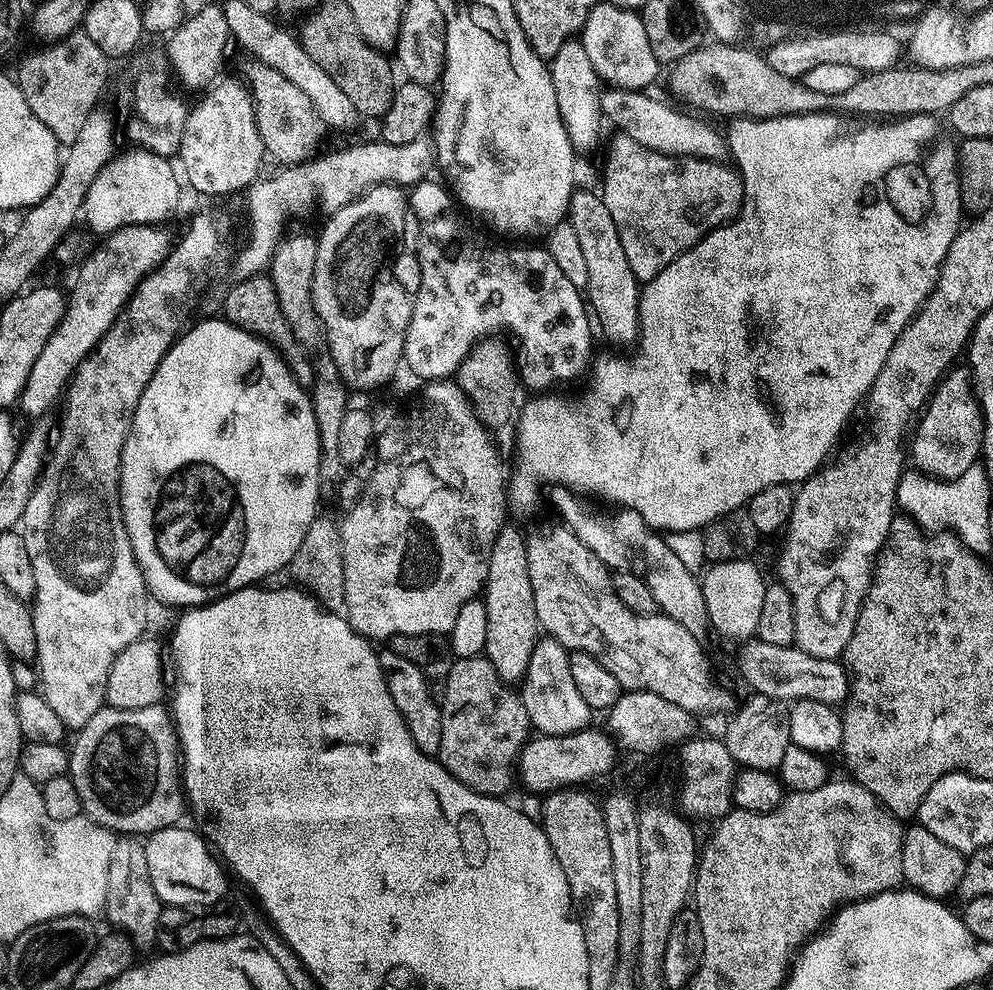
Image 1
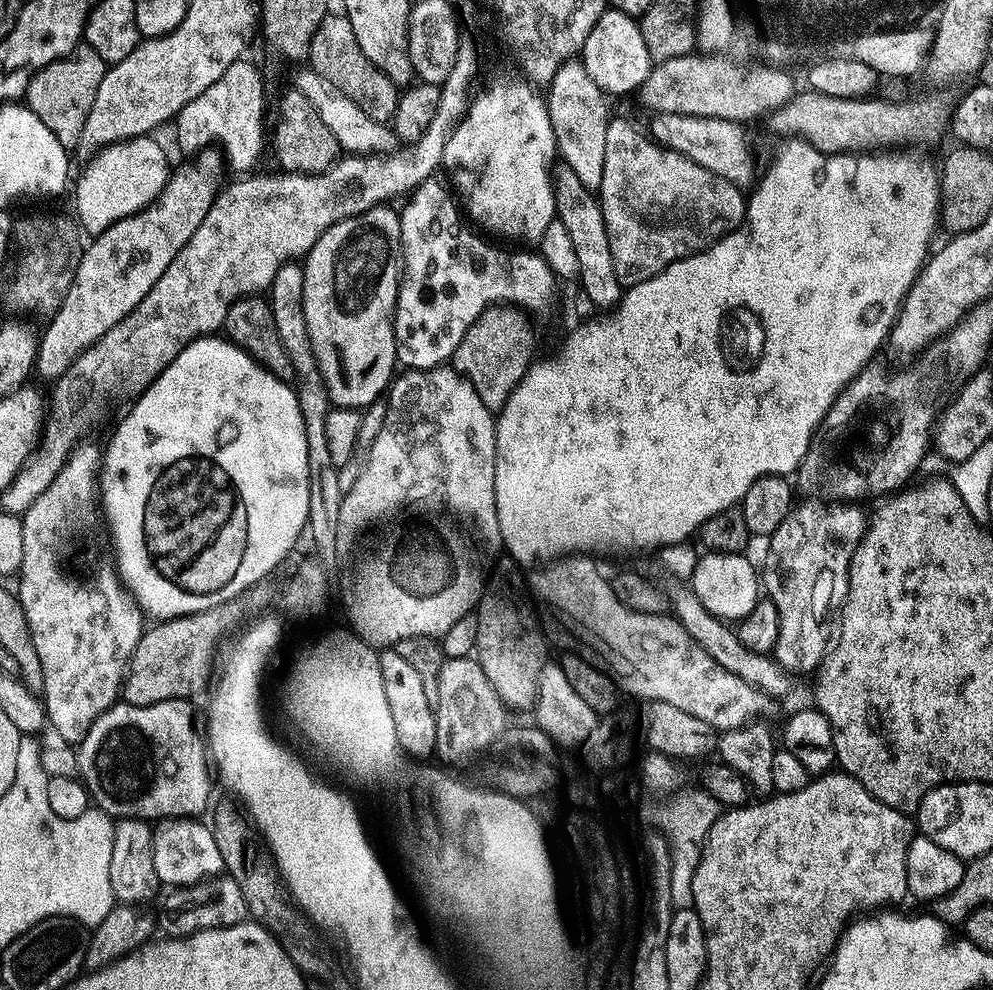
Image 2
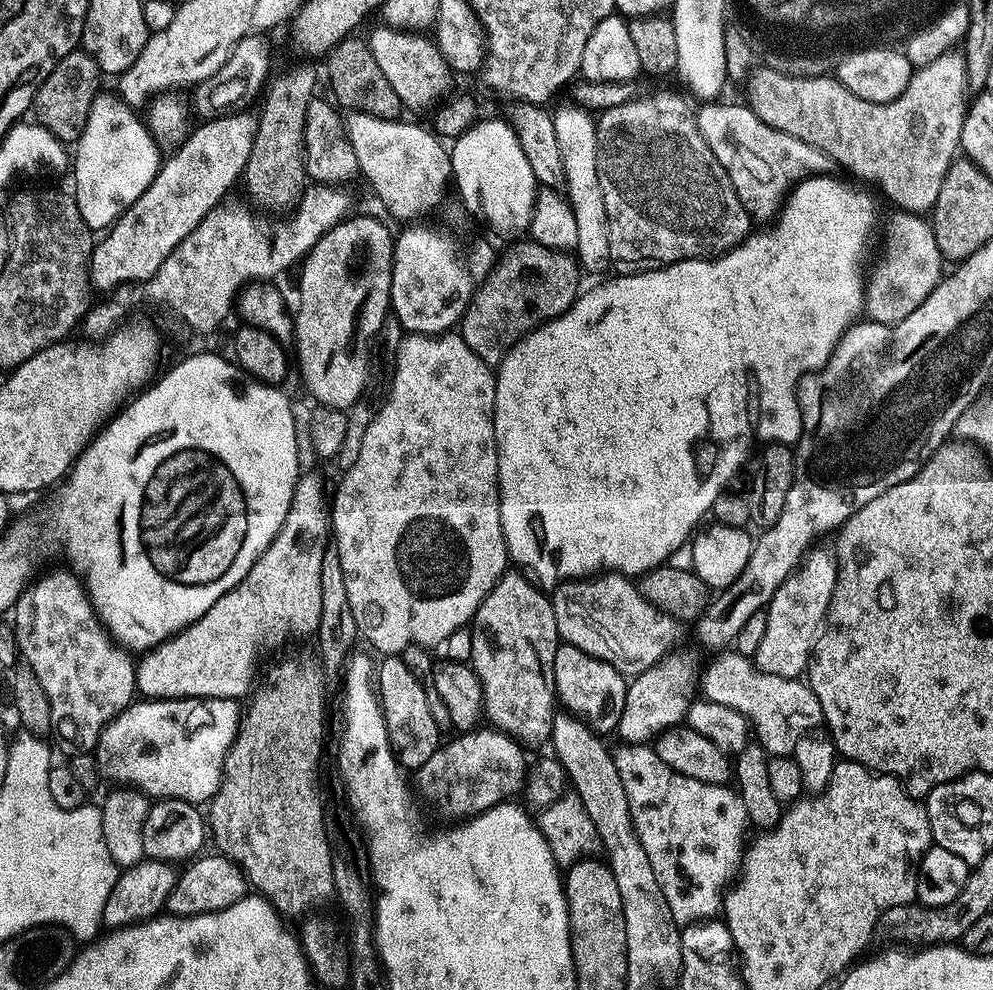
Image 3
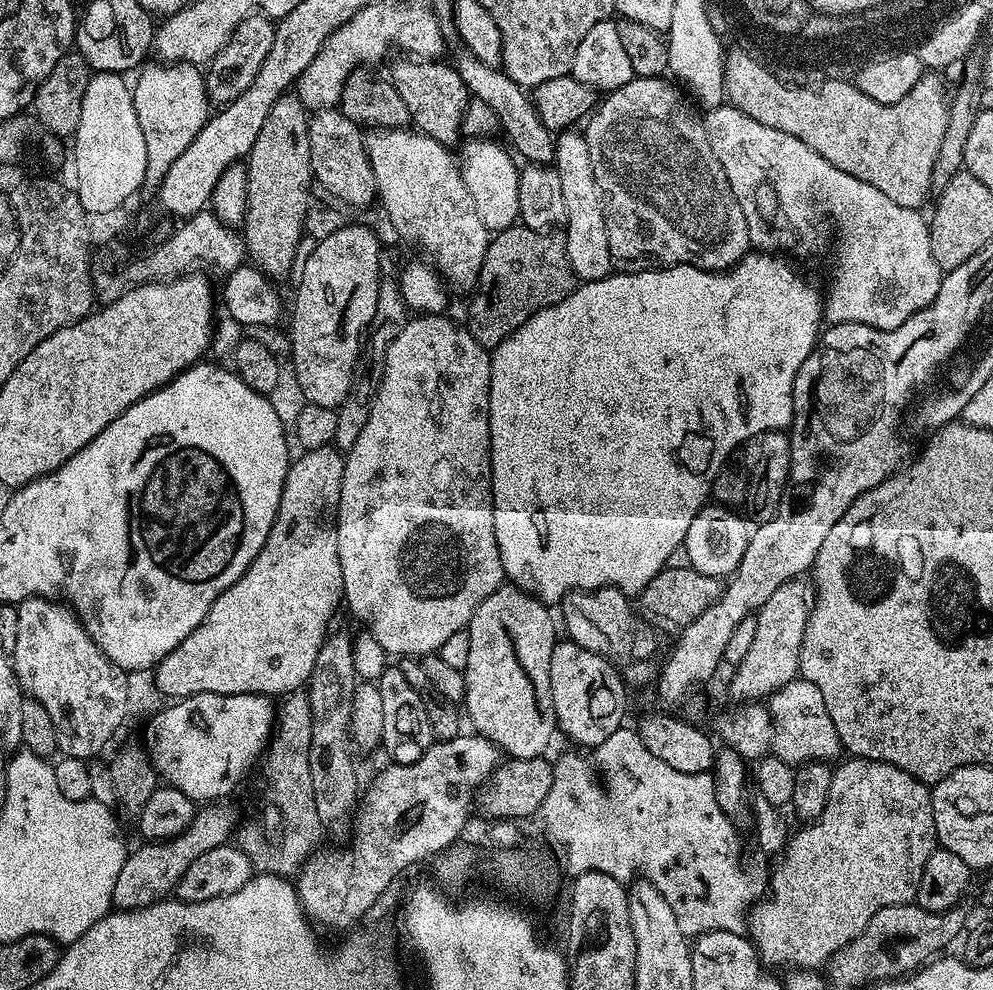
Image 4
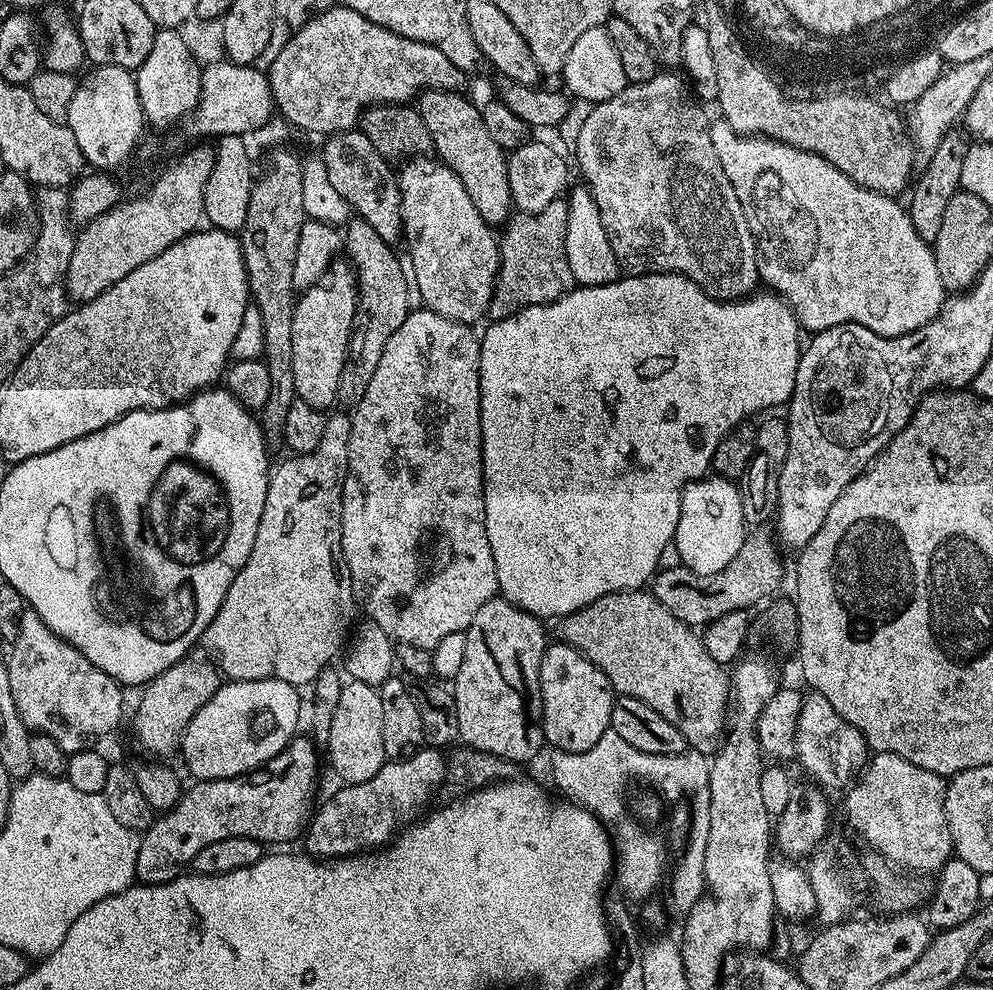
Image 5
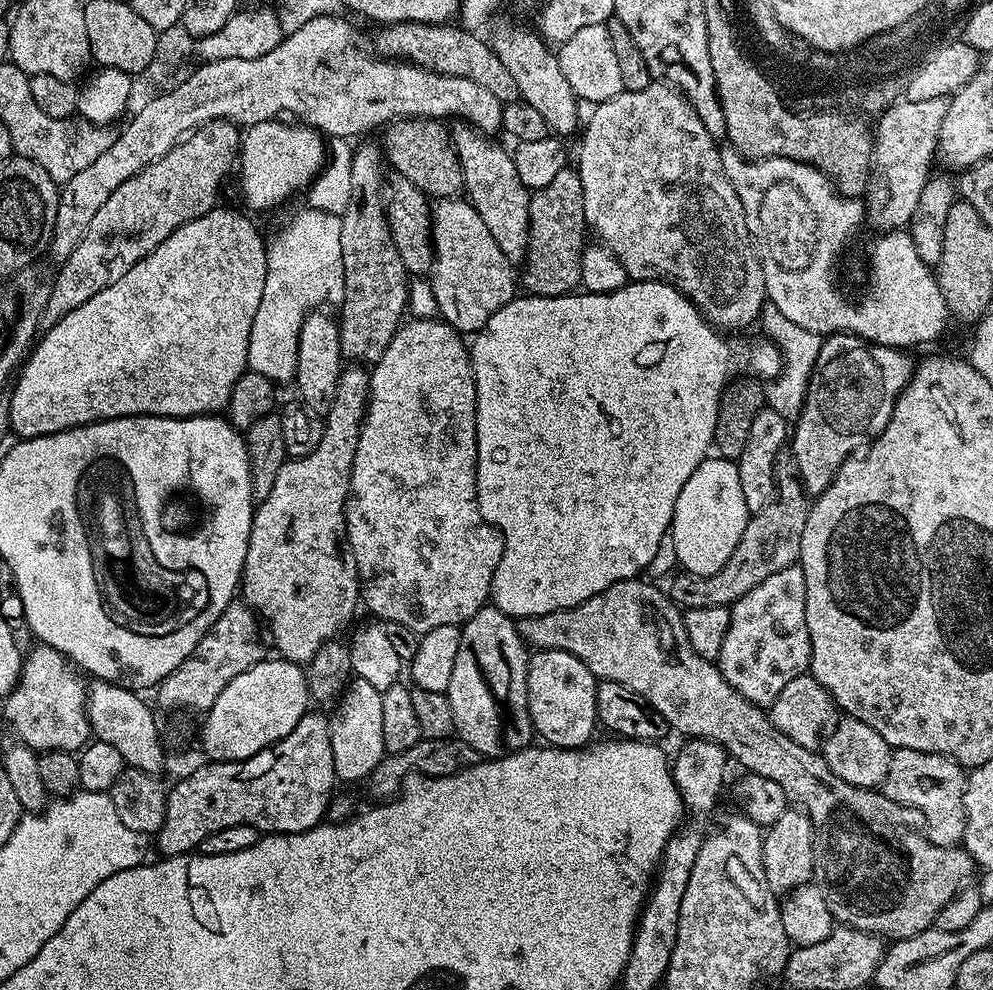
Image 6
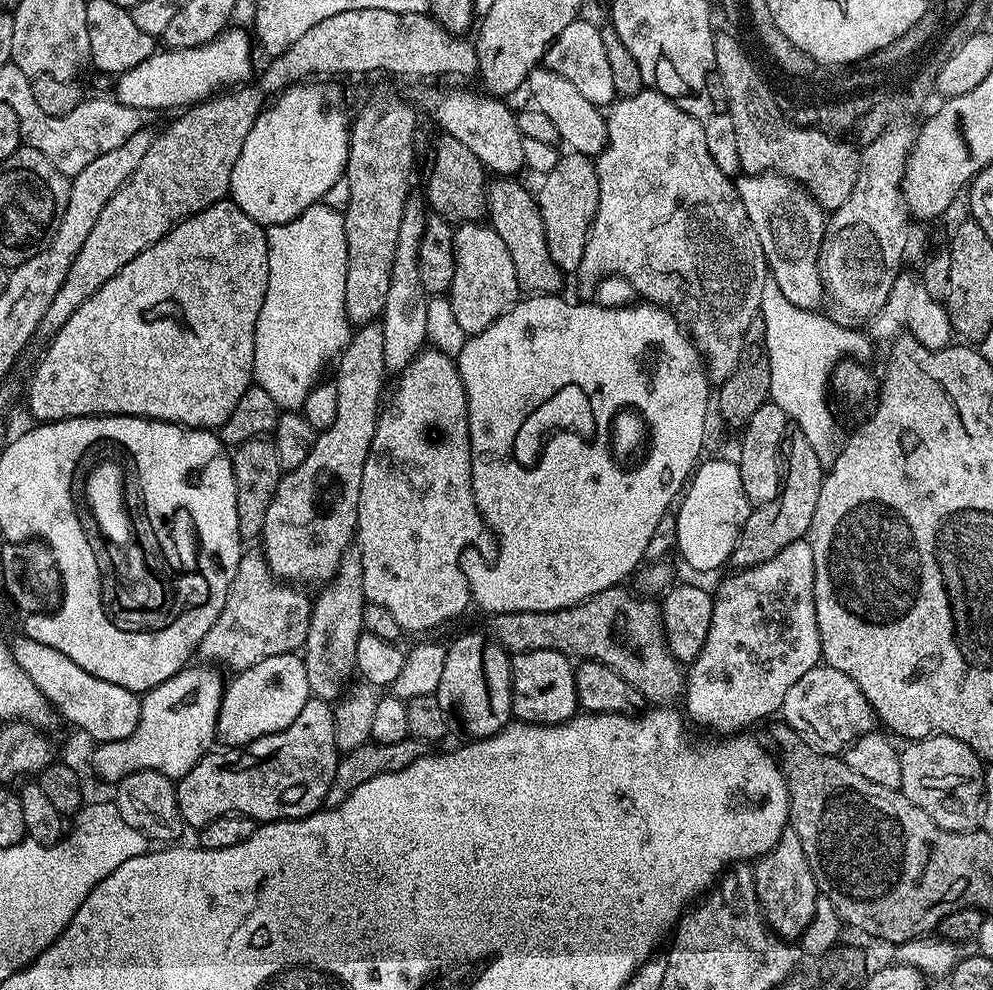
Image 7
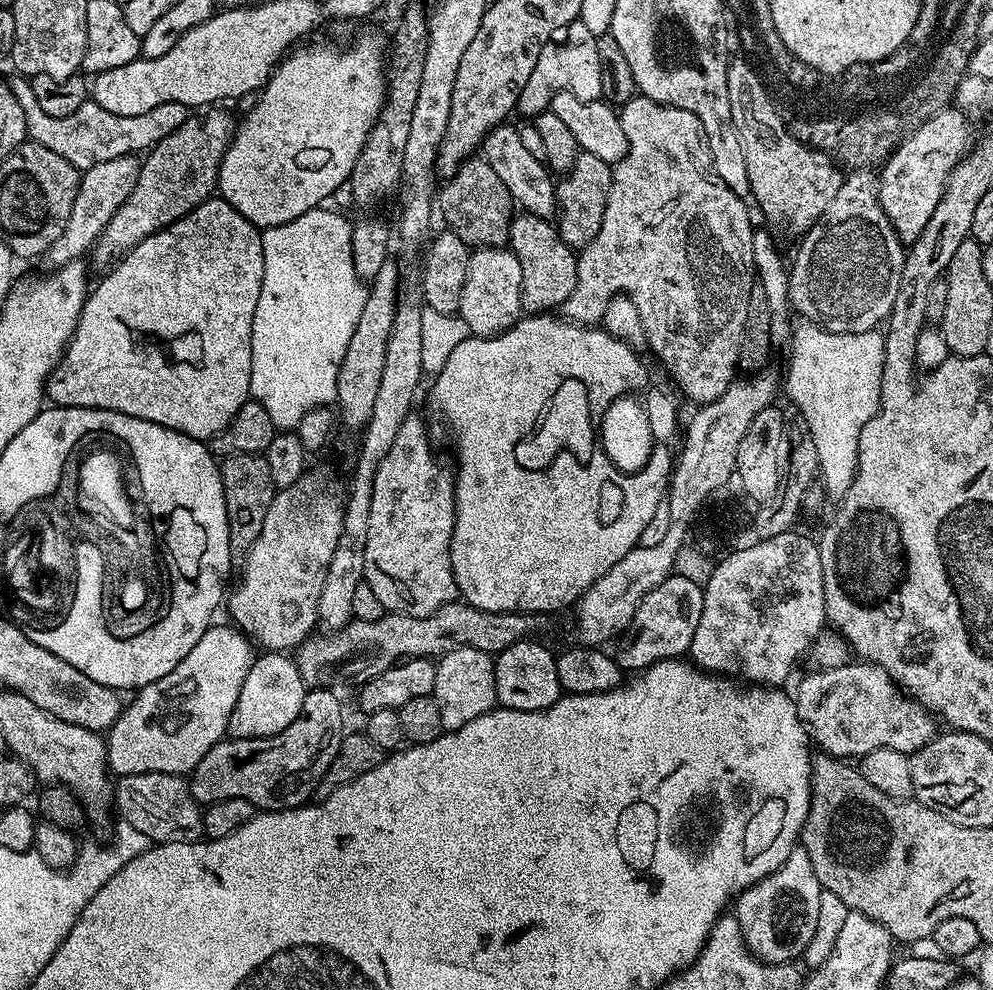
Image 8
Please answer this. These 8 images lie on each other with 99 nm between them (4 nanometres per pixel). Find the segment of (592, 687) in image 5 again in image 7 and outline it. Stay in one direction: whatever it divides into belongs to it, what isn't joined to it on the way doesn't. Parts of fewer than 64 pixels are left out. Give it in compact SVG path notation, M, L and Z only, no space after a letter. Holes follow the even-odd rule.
M530 650L512 656L512 715L525 724L562 724L577 715L573 661L554 650Z

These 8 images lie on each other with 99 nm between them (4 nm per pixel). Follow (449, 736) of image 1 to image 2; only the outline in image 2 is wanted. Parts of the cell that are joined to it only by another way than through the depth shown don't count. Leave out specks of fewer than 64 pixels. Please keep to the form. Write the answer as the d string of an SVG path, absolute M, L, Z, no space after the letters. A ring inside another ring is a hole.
M472 656L453 660L445 659L438 674L438 702L436 709L436 750L435 755L445 760L443 763L464 764L471 756L488 748L504 732L508 724L509 709L504 707L498 690L490 686L486 670Z

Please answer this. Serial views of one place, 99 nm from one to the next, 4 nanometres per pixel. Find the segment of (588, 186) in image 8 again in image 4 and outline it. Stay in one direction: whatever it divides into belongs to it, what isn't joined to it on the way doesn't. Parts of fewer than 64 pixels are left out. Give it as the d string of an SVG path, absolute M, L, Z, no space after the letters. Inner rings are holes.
M513 226L495 233L488 241L488 249L486 250L486 258L484 259L484 265L480 271L480 281L476 283L475 291L471 293L470 299L472 299L472 305L468 308L468 321L466 321L466 327L468 333L472 335L482 348L489 350L497 348L505 338L510 335L514 330L518 330L518 326L522 326L530 317L533 316L538 310L548 308L552 304L562 302L567 296L571 294L578 286L576 275L572 273L572 267L568 261L568 255L566 254L566 246L564 245L564 237L559 231L549 230L547 232L535 232L529 228L523 226Z

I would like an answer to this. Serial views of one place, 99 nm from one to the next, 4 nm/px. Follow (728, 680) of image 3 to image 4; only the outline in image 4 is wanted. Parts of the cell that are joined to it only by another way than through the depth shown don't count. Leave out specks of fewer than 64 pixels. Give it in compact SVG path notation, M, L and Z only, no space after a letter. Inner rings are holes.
M803 678L791 680L769 696L768 709L773 726L772 752L782 762L799 766L809 762L832 762L837 759L836 755L841 755L837 728L814 683Z

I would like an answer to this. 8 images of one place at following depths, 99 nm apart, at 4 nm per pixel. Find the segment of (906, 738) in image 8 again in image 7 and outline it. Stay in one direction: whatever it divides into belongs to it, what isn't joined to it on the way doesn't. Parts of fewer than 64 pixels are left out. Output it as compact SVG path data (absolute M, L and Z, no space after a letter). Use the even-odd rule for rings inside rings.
M817 666L794 683L785 694L782 707L783 723L788 724L814 750L835 756L843 753L859 736L877 727L876 711L866 702L866 694L858 690L852 678L840 670Z

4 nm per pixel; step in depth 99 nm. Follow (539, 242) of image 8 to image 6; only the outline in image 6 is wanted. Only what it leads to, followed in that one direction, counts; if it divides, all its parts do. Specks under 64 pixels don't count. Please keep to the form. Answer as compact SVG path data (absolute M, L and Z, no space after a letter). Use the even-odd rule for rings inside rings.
M463 122L451 125L452 142L462 166L464 192L472 208L478 210L478 218L486 222L486 230L498 242L498 250L506 254L512 265L523 265L528 254L528 207L532 192L518 178L518 166L514 166L512 152L495 144L479 128Z

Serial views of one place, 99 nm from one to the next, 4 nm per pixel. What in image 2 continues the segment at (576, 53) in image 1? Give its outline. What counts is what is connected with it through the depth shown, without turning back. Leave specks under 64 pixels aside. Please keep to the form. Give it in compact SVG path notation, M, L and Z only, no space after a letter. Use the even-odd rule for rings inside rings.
M576 58L566 61L546 88L550 126L556 139L555 151L562 163L578 174L582 186L595 193L599 193L602 186L602 165L606 162L606 126L610 119L608 100L594 78L586 74L583 62Z

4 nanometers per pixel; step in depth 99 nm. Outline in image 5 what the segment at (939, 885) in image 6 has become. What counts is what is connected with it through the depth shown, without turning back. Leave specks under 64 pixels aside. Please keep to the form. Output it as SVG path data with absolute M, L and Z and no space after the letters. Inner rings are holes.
M651 591L606 594L590 602L585 608L571 612L569 616L559 617L555 624L555 639L590 658L590 662L594 662L594 666L598 666L598 670L606 674L613 693L633 696L646 702L646 706L658 710L658 714L662 714L662 718L666 718L666 722L670 722L670 726L674 726L674 730L682 734L689 749L712 754L720 747L728 719L728 702L732 695L729 673L725 665L710 658L704 648L701 633L693 625L674 618L674 614L670 614L670 610L666 610L666 606L662 606L662 602L658 602Z

